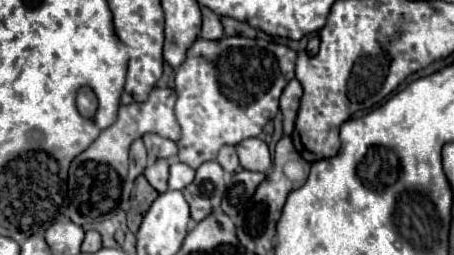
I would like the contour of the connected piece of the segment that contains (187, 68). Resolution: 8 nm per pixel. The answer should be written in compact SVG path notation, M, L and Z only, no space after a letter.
M242 35L222 37L216 41L198 39L186 53L186 61L176 69L176 119L182 129L178 141L178 159L192 169L198 169L202 163L216 159L222 145L238 145L242 139L260 135L262 127L274 119L278 113L278 101L288 85L294 79L296 51L288 45L280 45L264 39L248 39Z

